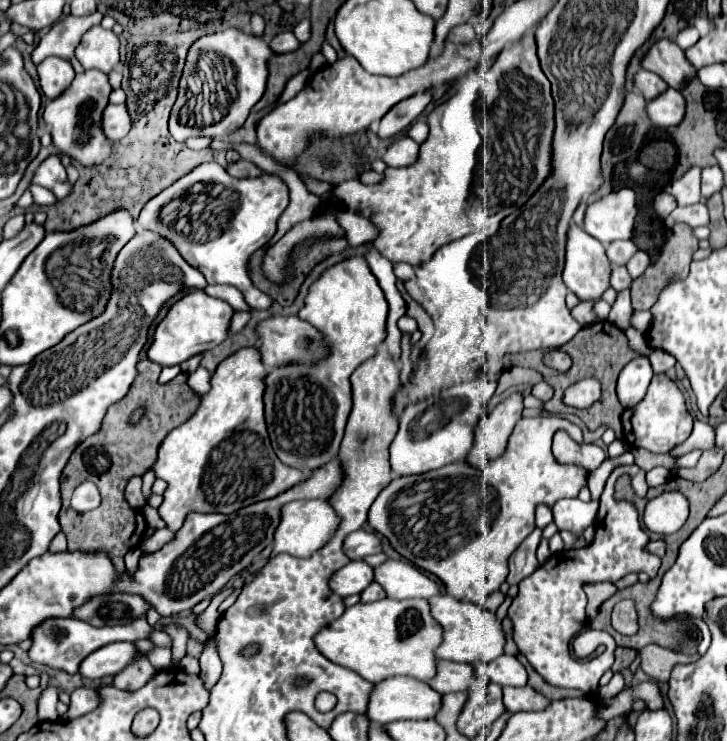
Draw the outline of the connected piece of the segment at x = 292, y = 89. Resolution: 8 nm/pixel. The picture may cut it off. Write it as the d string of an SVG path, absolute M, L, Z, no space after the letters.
M304 70L304 72L300 72L298 76L294 76L290 82L288 82L288 86L286 86L286 90L284 90L284 96L280 96L280 104L282 102L286 102L286 100L290 100L290 98L294 98L302 88L304 88L304 84L306 84L306 80L308 80L308 76L310 76L310 72L308 70Z

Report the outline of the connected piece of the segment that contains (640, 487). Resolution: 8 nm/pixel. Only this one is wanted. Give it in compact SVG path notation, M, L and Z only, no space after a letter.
M636 464L632 466L618 466L600 496L600 510L596 516L596 534L594 540L578 550L562 550L552 554L534 574L520 582L520 590L508 608L508 616L514 624L514 640L520 652L528 658L534 670L552 686L562 688L578 688L586 694L598 692L598 680L602 674L614 664L614 650L616 642L608 638L608 650L596 658L574 658L570 655L570 643L574 635L582 632L588 626L586 618L586 594L582 584L586 582L616 582L630 572L648 572L650 578L657 575L660 568L660 558L646 550L650 536L640 528L638 512L630 502L616 502L612 498L612 488L616 478L622 474L630 474L634 492L640 498L646 498L648 484L646 472L640 470Z

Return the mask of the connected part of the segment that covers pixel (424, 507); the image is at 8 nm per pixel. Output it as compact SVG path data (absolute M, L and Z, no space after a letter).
M560 416L520 418L514 426L508 446L502 456L488 462L484 470L468 466L468 462L452 462L438 470L430 470L414 476L396 476L380 492L368 512L368 524L386 536L392 548L420 566L426 572L438 576L448 594L462 602L478 604L490 592L498 590L508 576L508 558L524 542L524 538L536 528L534 508L536 504L552 506L560 498L576 498L580 488L586 486L586 470L578 466L562 466L552 456L552 436L556 430L566 430L576 442L582 442L582 430Z

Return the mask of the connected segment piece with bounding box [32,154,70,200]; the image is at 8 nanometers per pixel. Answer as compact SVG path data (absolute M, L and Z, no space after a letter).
M58 154L48 156L36 170L32 184L40 184L48 190L52 190L56 194L56 198L64 198L66 194L70 194L70 184L66 180L66 168L62 166Z

